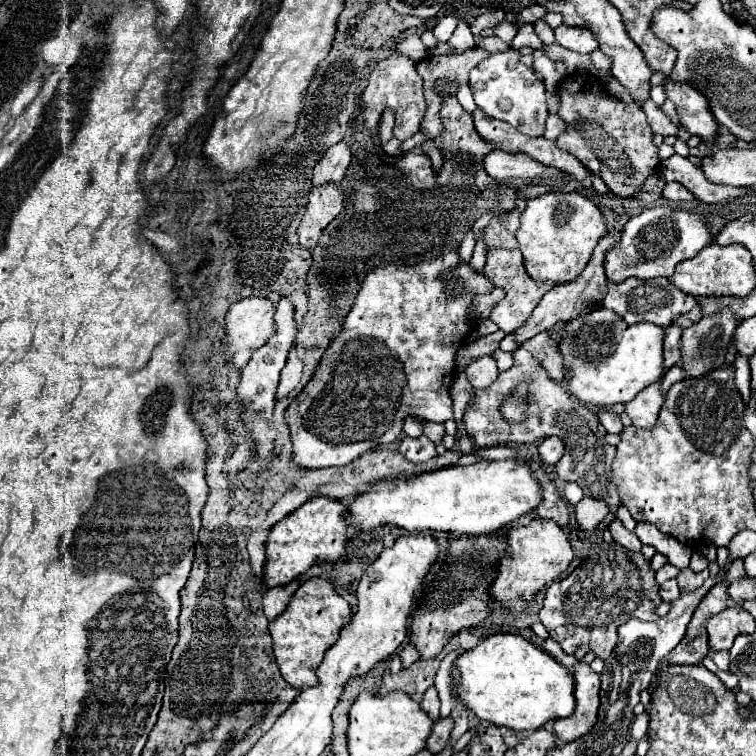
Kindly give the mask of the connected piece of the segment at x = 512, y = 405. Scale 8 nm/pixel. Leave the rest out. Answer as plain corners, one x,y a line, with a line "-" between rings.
522,383
522,385
518,385
518,391
514,393
512,401
506,401
502,405
502,415
506,421
518,423
526,417
526,393
528,393
528,387
526,387
526,383

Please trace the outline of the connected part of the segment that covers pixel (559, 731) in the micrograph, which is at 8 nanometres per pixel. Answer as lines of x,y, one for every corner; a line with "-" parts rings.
578,661
570,669
570,673
574,677
576,709
574,715
570,715
568,719
554,721
554,735
564,743
578,739
592,729
592,725
598,719
598,705
600,705
600,697
598,697
600,675
594,673
590,665
582,661

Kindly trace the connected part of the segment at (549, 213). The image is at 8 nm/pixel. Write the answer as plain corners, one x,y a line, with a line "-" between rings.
554,191
528,201
524,213
520,215
520,229
516,231
518,247
524,255
524,265
530,277
536,281
552,281
552,283
574,281
590,261
594,247
604,235
606,235
606,225
602,213
590,199
586,199
580,193
554,193

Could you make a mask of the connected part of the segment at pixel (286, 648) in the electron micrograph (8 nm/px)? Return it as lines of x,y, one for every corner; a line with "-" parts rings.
312,577
298,587
288,601
286,609
270,623
274,657
282,677
296,689
318,685
316,669
324,659
324,653
338,641
340,629
352,621
352,609
334,587
320,577

